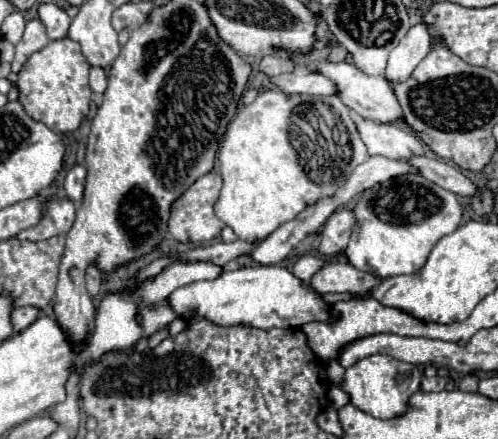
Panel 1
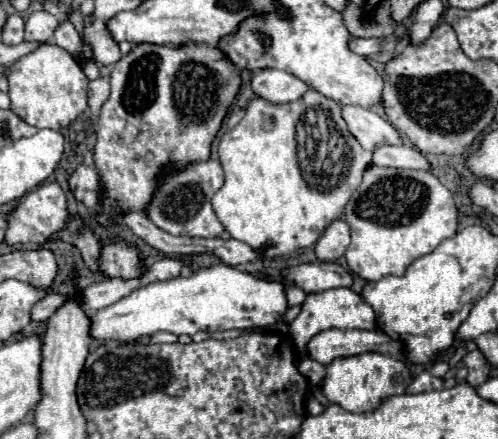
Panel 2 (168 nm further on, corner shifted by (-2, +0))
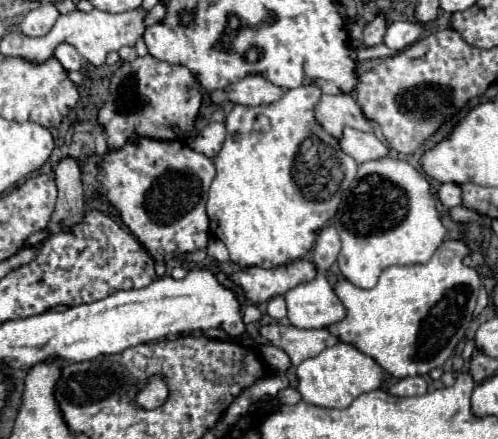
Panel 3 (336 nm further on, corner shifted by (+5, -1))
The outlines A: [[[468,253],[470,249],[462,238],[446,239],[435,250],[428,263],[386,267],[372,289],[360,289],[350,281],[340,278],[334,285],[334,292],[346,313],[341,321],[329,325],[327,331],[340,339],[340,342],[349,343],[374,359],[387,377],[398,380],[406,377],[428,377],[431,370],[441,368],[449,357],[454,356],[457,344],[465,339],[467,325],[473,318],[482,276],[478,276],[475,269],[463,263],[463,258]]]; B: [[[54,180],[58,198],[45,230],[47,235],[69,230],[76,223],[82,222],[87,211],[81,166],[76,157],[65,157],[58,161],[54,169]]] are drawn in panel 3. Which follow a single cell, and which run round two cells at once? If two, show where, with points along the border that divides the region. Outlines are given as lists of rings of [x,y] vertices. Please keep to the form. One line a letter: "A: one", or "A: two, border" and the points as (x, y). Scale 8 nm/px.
A: one
B: one

